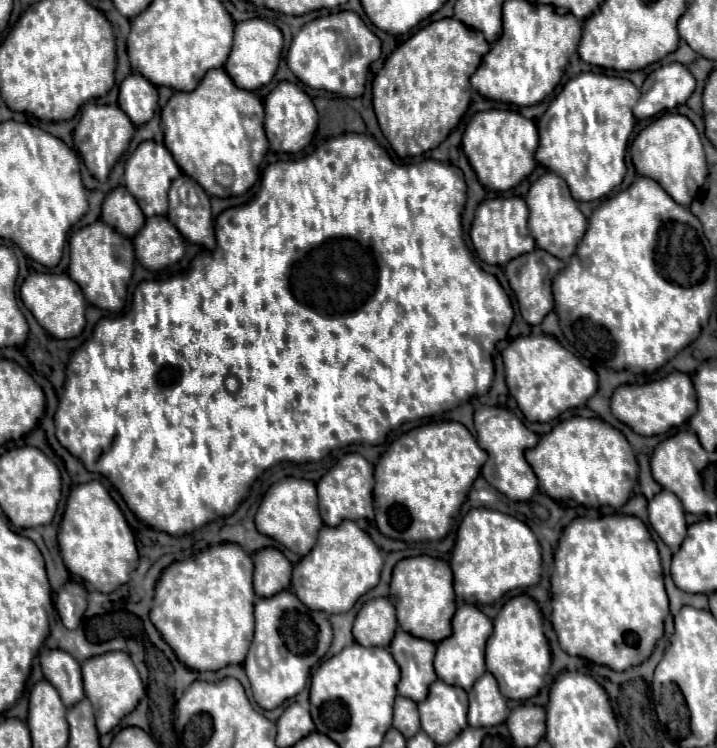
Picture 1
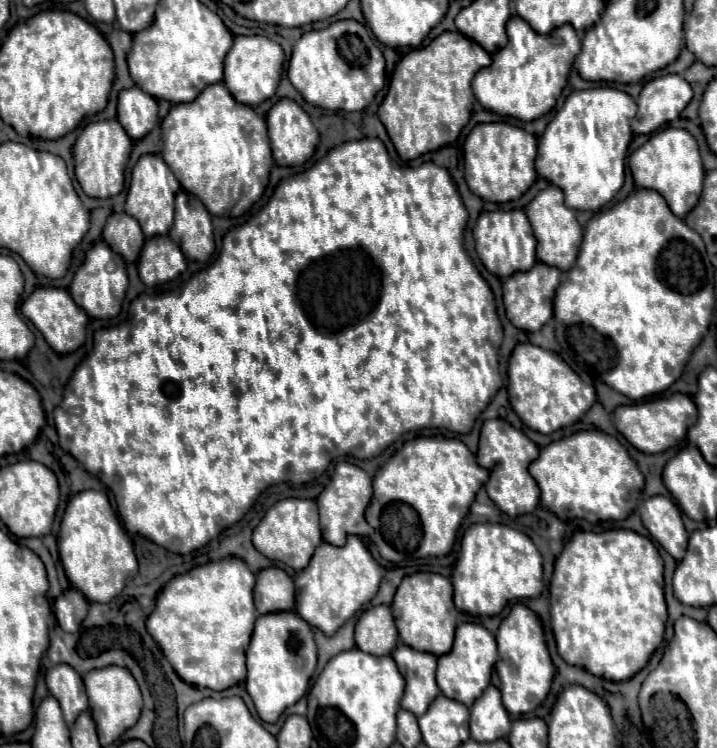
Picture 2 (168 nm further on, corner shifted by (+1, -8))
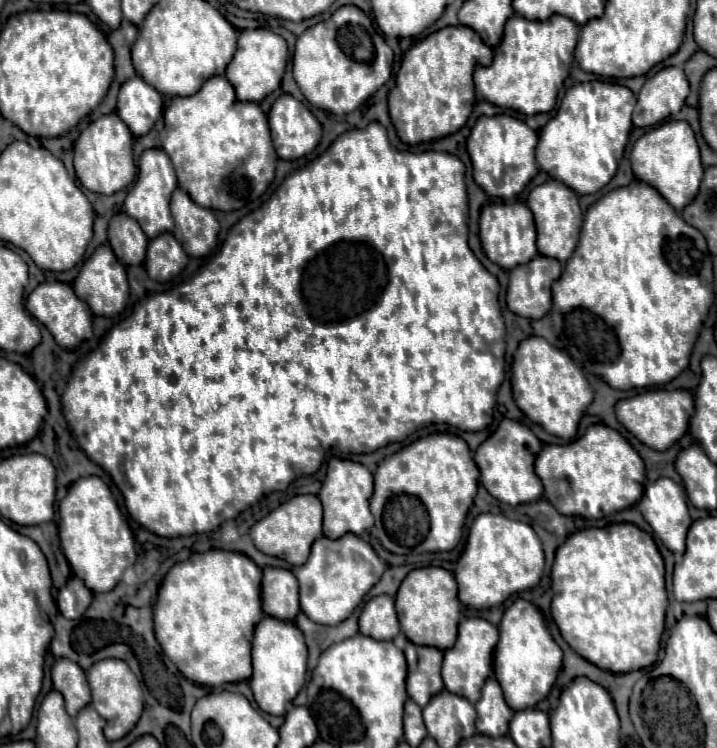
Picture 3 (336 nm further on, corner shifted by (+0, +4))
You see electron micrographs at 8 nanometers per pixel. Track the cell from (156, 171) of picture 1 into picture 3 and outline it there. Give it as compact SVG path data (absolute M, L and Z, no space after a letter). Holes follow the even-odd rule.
M162 148L144 150L138 160L138 178L124 202L124 212L128 216L134 216L138 224L142 224L142 230L146 232L148 238L158 236L158 232L172 232L174 218L170 214L168 204L170 204L170 196L174 188L176 188L176 172L168 154Z

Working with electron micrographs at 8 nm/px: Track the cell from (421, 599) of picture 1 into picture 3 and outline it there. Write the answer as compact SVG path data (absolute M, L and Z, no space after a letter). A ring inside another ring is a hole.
M424 566L408 572L396 594L396 612L402 632L410 642L434 646L438 650L452 648L460 616L460 600L456 594L454 576L448 570L434 566Z

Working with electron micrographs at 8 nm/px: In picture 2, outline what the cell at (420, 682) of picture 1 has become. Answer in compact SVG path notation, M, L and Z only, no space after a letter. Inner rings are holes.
M399 644L393 652L393 660L407 682L401 708L413 712L415 716L425 714L429 704L439 696L435 682L437 658L433 654L417 652L405 644Z

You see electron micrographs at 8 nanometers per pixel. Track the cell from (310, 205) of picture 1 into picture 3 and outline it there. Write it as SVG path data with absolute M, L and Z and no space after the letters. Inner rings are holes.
M370 122L366 128L354 128L344 132L342 136L336 138L336 142L328 148L326 152L318 156L316 160L309 161L303 167L288 174L284 178L284 182L278 186L276 190L276 198L280 204L280 212L270 212L266 208L266 204L262 206L262 220L256 220L252 216L244 216L242 220L238 220L220 252L188 282L182 282L166 292L158 292L158 294L150 294L144 300L140 300L134 306L132 316L128 316L126 320L118 322L116 326L112 326L106 332L100 346L92 350L84 359L78 362L70 374L70 380L66 384L66 390L62 394L62 414L70 426L72 436L76 438L78 446L86 452L86 456L96 462L98 466L102 466L110 478L114 480L114 484L118 486L118 490L124 496L126 502L126 510L128 514L142 524L146 530L162 536L162 538L178 538L178 536L192 536L198 532L210 532L216 530L224 520L236 518L242 510L246 510L248 506L252 506L254 502L258 502L264 494L274 492L274 490L284 490L294 478L300 476L308 476L314 474L320 468L320 462L324 462L325 455L328 450L344 450L344 452L356 452L356 454L370 454L390 442L398 442L404 440L404 436L412 434L414 430L422 428L424 424L450 424L456 426L460 430L482 430L492 422L492 410L494 410L494 396L498 386L504 380L504 320L502 320L502 312L500 312L500 302L498 302L498 280L478 262L478 258L472 254L472 250L468 248L468 196L466 196L466 184L464 184L464 164L460 158L450 156L446 152L424 151L420 153L411 153L399 151L388 142L386 136L386 128L380 122ZM338 324L342 324L342 332L330 332L330 328L338 328Z

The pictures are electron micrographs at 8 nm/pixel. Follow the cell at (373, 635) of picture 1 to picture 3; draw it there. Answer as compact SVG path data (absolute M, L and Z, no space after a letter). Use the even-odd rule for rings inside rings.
M386 594L374 596L366 602L360 614L360 634L374 640L392 640L400 632L394 610L394 600Z

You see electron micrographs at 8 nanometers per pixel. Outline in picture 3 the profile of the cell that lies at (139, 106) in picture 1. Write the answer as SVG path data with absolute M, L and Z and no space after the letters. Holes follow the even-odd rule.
M134 76L120 88L116 112L134 136L144 136L162 114L162 94L140 76Z

